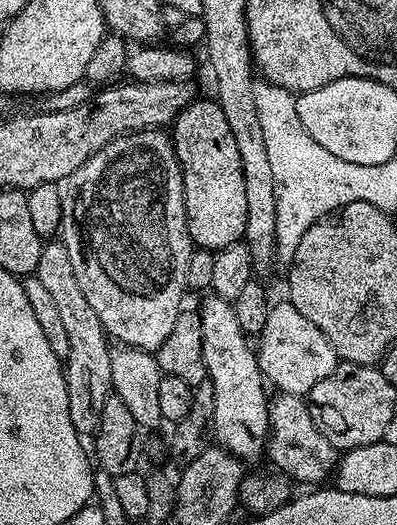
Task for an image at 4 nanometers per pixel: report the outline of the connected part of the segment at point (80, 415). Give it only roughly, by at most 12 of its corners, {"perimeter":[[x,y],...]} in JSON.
{"perimeter":[[64,243],[42,246],[35,278],[67,332],[71,425],[96,436],[113,390],[111,340]]}

